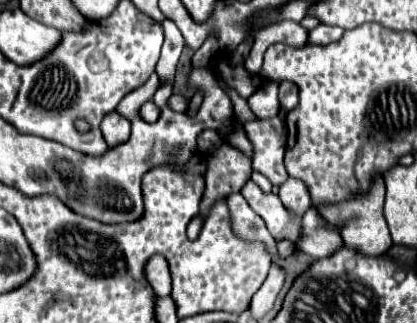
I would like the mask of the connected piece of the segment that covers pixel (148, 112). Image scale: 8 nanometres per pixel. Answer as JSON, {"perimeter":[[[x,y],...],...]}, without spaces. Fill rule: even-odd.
{"perimeter":[[[145,103],[141,109],[139,109],[139,115],[143,121],[147,123],[155,123],[159,119],[159,109],[155,107],[155,103]]]}

